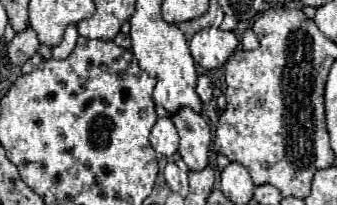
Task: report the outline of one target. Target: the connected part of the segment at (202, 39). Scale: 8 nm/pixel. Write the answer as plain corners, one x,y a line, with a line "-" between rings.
206,27
198,31
190,41
190,53
194,63
202,69
216,69
226,63
234,53
238,39
232,31
222,31
216,27

